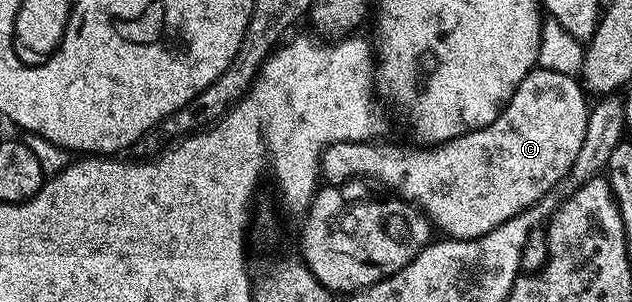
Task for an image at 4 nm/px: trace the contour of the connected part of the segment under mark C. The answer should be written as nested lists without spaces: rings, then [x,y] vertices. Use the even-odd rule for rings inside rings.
[[[534,69],[521,82],[511,101],[501,110],[501,116],[491,125],[469,131],[445,143],[425,145],[422,151],[400,151],[397,147],[380,147],[377,141],[336,143],[321,152],[321,179],[329,185],[345,185],[348,179],[370,179],[382,183],[386,192],[412,205],[428,216],[429,222],[442,236],[451,239],[474,239],[491,233],[503,221],[527,210],[569,174],[583,136],[587,134],[590,100],[574,76]]]

